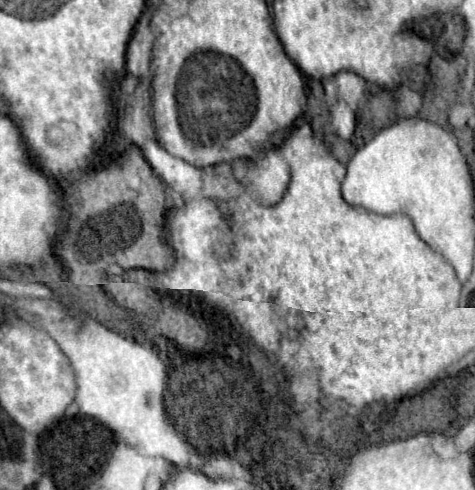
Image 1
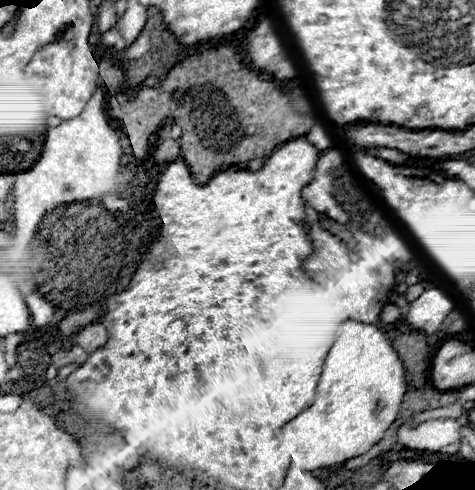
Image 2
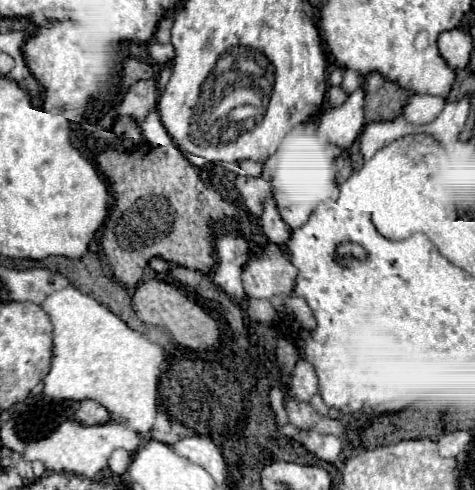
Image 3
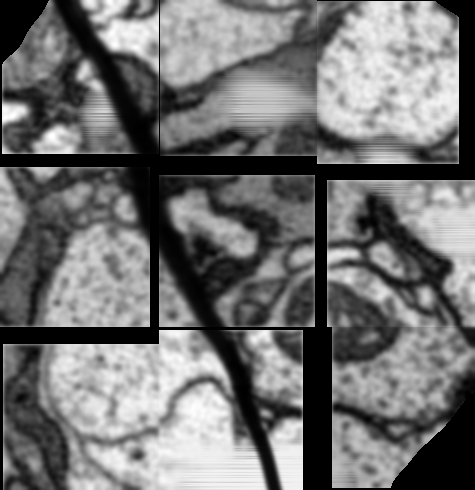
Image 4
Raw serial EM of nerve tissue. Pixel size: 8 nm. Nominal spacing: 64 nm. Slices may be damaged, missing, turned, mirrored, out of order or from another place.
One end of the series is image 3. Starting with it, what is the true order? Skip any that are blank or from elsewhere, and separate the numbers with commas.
3, 4, 1, 2

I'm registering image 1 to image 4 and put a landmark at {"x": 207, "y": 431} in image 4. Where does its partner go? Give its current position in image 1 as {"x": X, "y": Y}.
{"x": 383, "y": 169}

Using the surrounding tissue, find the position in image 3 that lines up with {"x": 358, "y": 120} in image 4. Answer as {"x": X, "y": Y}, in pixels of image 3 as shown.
{"x": 72, "y": 184}

